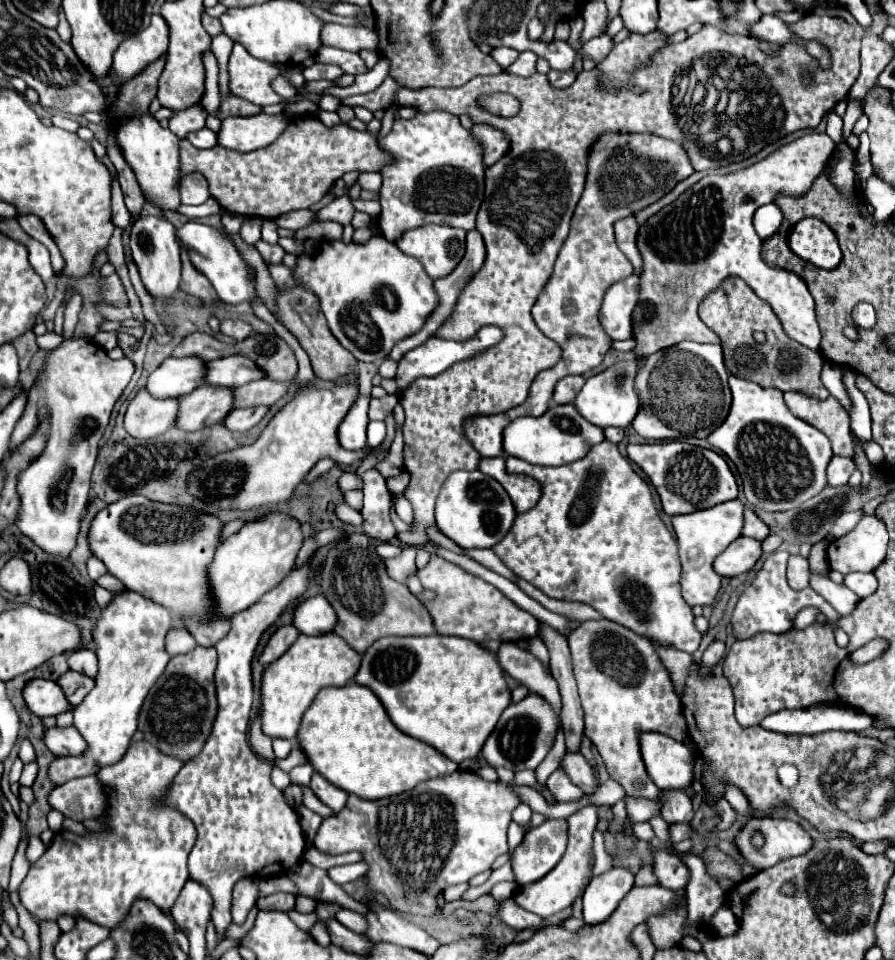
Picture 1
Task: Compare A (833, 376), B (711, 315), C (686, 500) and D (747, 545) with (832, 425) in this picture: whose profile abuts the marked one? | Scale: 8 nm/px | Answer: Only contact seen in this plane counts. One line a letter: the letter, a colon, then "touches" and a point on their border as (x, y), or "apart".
A: touches (839, 402)
B: touches (806, 394)
C: apart
D: apart

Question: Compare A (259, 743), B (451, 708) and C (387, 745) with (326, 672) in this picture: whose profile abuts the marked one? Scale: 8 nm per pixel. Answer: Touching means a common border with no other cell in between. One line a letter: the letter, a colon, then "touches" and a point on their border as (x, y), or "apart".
A: touches (262, 731)
B: touches (358, 669)
C: touches (313, 700)

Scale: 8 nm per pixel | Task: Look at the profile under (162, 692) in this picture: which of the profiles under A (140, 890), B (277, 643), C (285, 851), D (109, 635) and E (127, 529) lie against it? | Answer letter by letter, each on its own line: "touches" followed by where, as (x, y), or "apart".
A: touches (162, 752)
B: apart
C: touches (216, 707)
D: touches (147, 693)
E: touches (206, 646)

